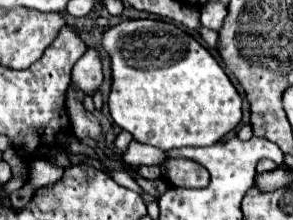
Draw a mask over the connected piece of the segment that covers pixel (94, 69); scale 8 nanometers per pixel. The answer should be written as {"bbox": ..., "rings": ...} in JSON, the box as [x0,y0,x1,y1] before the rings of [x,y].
{"bbox":[72,47,104,95],"rings":[[[88,47],[88,51],[76,61],[72,69],[72,85],[90,95],[94,89],[102,85],[102,81],[104,81],[104,71],[100,55],[94,47]]]}

